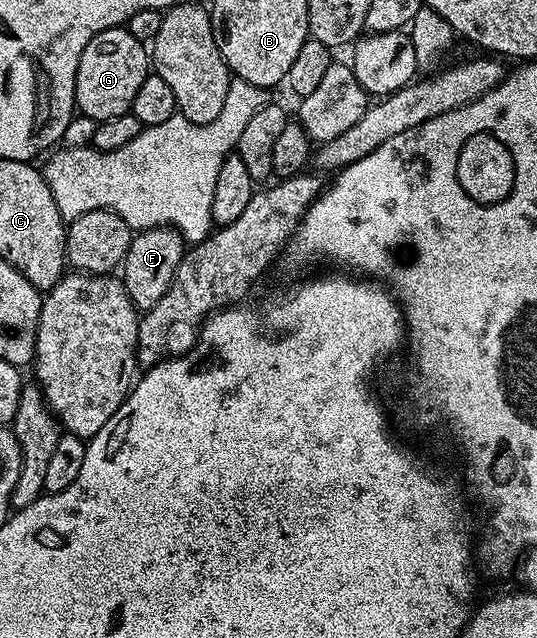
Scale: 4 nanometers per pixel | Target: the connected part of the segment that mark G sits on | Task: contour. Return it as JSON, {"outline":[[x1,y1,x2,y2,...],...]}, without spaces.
{"outline":[[127,26,111,27,98,33,90,45,82,49,82,61,78,61,76,111,96,123,129,114,134,97,148,74,149,48,138,37,132,36]]}

